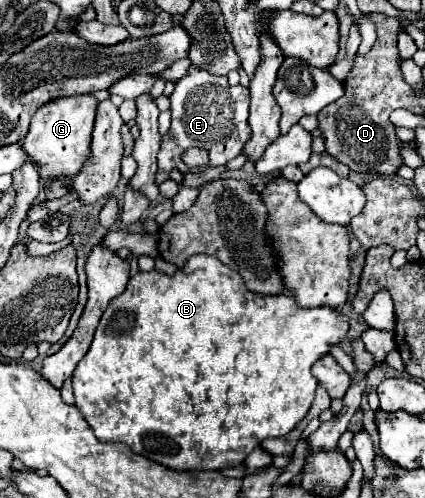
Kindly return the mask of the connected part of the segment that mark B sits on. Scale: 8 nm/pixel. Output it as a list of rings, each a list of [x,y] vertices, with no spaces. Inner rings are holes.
[[[198,254],[193,256],[181,270],[177,270],[175,276],[165,276],[155,270],[135,274],[129,280],[125,292],[109,302],[95,330],[95,338],[89,346],[89,352],[83,356],[83,360],[77,364],[73,372],[75,406],[79,408],[83,418],[87,418],[87,422],[95,430],[95,436],[101,442],[127,444],[135,454],[143,454],[149,460],[161,462],[163,466],[169,466],[173,470],[199,470],[199,468],[221,470],[229,466],[239,466],[265,438],[285,436],[289,430],[293,430],[293,426],[297,426],[297,422],[301,422],[301,418],[305,418],[305,414],[313,404],[317,388],[315,378],[311,376],[311,366],[317,358],[329,352],[331,344],[339,344],[345,338],[347,328],[349,328],[347,318],[329,310],[327,306],[301,308],[293,302],[293,298],[285,294],[277,296],[253,294],[245,288],[243,278],[235,270],[229,270],[213,256]]]

